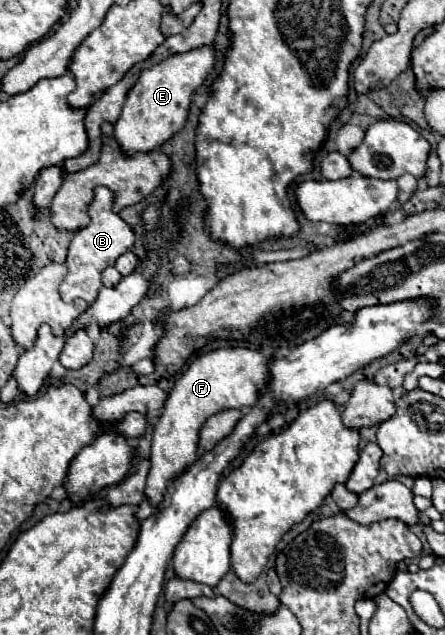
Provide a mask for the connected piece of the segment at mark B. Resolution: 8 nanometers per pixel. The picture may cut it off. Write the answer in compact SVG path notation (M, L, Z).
M96 187L92 203L88 203L90 223L86 227L78 229L70 241L68 257L66 257L68 273L60 285L60 295L66 303L72 303L74 299L84 299L84 301L92 303L98 297L98 291L102 287L100 273L106 267L114 265L114 261L134 245L132 229L112 211L112 199L114 199L114 195L110 189Z

